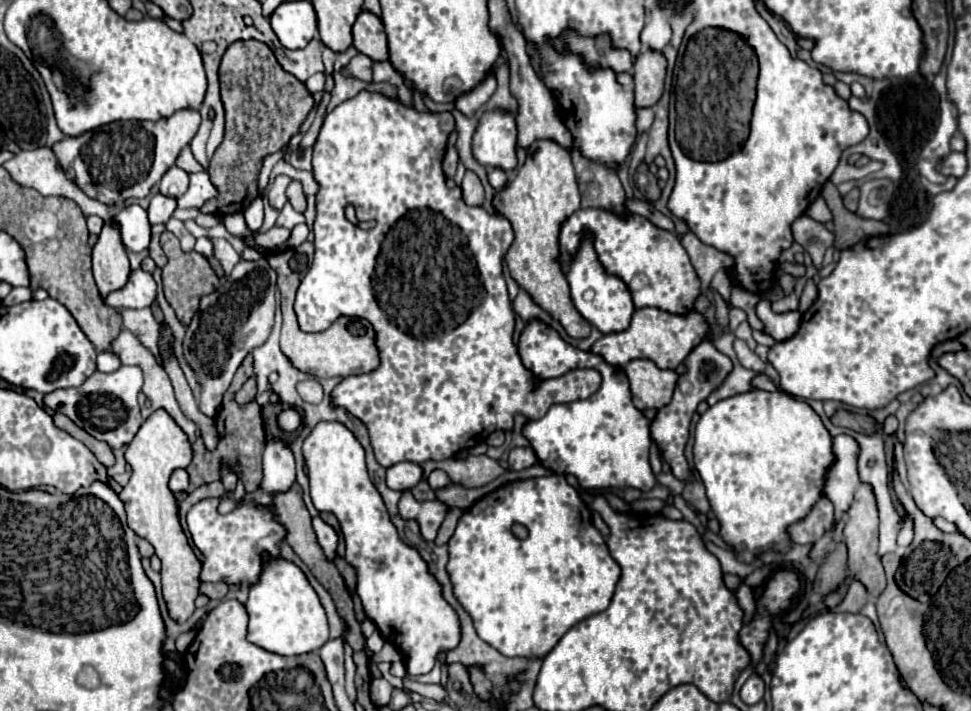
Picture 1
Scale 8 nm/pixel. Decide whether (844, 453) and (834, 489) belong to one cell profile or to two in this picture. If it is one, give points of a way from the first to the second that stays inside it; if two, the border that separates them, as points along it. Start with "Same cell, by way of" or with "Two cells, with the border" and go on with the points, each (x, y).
Same cell, by way of (840, 487)

